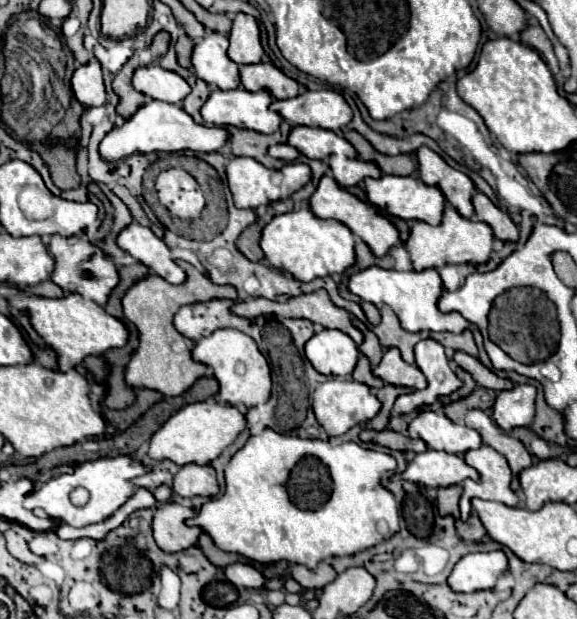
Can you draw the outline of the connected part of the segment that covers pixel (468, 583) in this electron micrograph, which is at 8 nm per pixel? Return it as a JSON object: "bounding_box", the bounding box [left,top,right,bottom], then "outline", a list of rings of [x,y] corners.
{"bounding_box":[448,551,508,593],"outline":[[[504,551],[468,553],[456,563],[452,575],[448,577],[448,585],[460,593],[494,589],[498,577],[506,569],[508,557],[504,555]]]}

